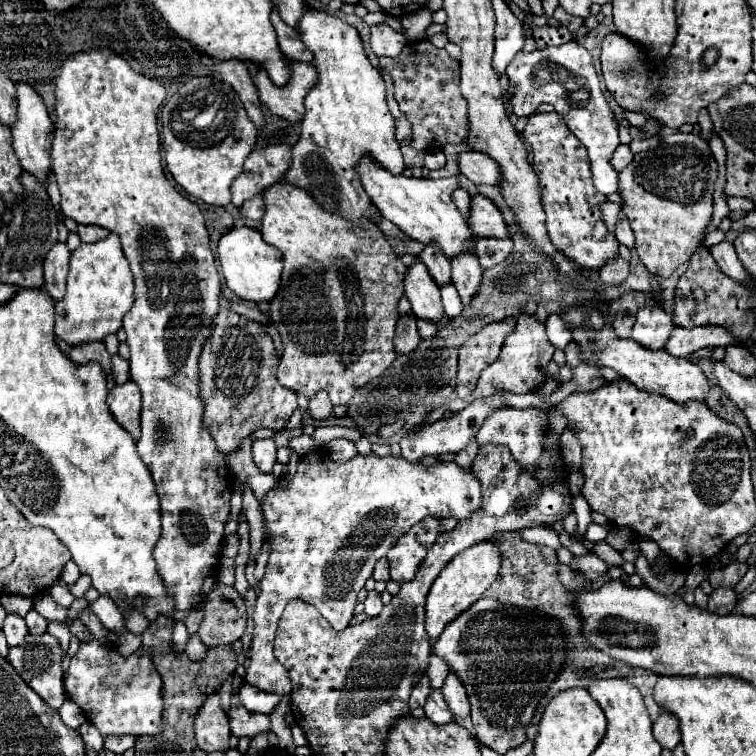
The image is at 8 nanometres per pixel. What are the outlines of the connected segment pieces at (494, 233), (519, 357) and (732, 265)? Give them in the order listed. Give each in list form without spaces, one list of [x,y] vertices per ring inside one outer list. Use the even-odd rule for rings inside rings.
[[[484,195],[472,197],[470,229],[478,237],[510,239],[510,227],[502,217],[502,211]]]
[[[514,311],[512,317],[516,319],[516,323],[520,323],[516,327],[514,333],[510,333],[502,345],[502,351],[498,355],[498,359],[486,367],[478,379],[478,385],[474,389],[474,397],[488,397],[492,395],[496,389],[506,389],[510,393],[528,393],[530,389],[534,389],[546,375],[540,373],[546,369],[548,361],[554,355],[554,345],[548,341],[546,331],[544,331],[544,323],[538,321],[534,315],[528,315],[524,311]]]
[[[724,239],[722,243],[712,245],[712,247],[710,247],[710,253],[712,253],[712,257],[716,259],[716,263],[722,267],[722,271],[724,271],[726,275],[730,275],[732,279],[736,279],[736,281],[740,281],[740,283],[746,283],[748,273],[746,273],[746,269],[742,267],[742,263],[738,261],[736,251],[734,251],[734,245],[732,245],[730,241]]]

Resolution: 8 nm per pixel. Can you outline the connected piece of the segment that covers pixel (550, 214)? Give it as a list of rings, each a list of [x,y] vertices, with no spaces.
[[[534,113],[530,121],[526,123],[524,131],[524,141],[530,143],[532,147],[532,167],[538,175],[540,181],[540,191],[542,191],[542,207],[546,213],[546,227],[548,227],[548,237],[552,245],[564,253],[570,261],[584,269],[600,269],[608,259],[618,255],[618,241],[608,233],[604,219],[602,219],[602,203],[606,203],[606,195],[598,193],[590,181],[590,159],[586,149],[582,149],[582,143],[562,125],[562,117],[558,113]]]

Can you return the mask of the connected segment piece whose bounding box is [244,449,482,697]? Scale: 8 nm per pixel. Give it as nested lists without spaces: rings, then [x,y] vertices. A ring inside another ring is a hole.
[[[314,450],[300,457],[300,465],[294,477],[286,485],[278,485],[260,499],[262,517],[264,517],[264,543],[270,547],[266,571],[260,581],[260,593],[252,613],[254,619],[254,641],[250,647],[250,665],[246,669],[246,683],[262,689],[264,693],[276,693],[278,697],[290,695],[292,683],[284,665],[274,657],[274,637],[280,615],[290,599],[304,599],[318,607],[324,619],[336,629],[342,631],[348,627],[354,605],[358,601],[358,591],[372,577],[374,561],[386,557],[390,547],[418,521],[426,517],[454,517],[468,519],[482,505],[482,485],[480,481],[458,463],[440,461],[430,467],[422,463],[408,463],[404,457],[380,457],[380,455],[356,455],[346,465],[332,461],[326,450]]]

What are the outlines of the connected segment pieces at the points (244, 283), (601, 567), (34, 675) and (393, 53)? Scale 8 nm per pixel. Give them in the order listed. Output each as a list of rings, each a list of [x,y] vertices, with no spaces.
[[[232,227],[228,233],[224,233],[218,241],[218,259],[222,265],[222,273],[226,279],[226,285],[246,301],[262,303],[270,301],[278,287],[280,287],[280,273],[282,273],[282,253],[280,249],[268,245],[258,229],[252,227]]]
[[[576,557],[572,561],[572,567],[578,569],[578,571],[584,571],[586,579],[590,579],[590,581],[596,579],[596,577],[600,577],[608,569],[608,565],[604,565],[604,561],[600,561],[598,557]]]
[[[50,633],[42,635],[28,635],[24,645],[10,647],[8,657],[6,657],[16,673],[52,707],[58,709],[66,701],[66,691],[64,691],[64,673],[62,673],[62,649],[56,637]]]
[[[386,23],[382,25],[374,25],[370,31],[370,43],[372,43],[372,51],[382,57],[398,57],[398,53],[404,49],[406,45],[406,37],[402,31],[394,31],[392,27],[388,27]]]

